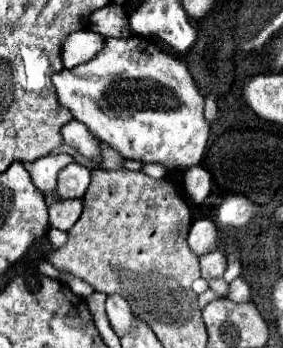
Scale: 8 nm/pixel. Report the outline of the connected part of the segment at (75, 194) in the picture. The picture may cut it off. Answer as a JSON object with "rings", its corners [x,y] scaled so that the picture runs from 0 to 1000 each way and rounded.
{"rings":[[[247,471],[205,494],[205,529],[198,529],[198,569],[163,563],[163,580],[205,580],[233,569],[290,569],[304,540],[318,529],[318,489],[283,471]]]}

